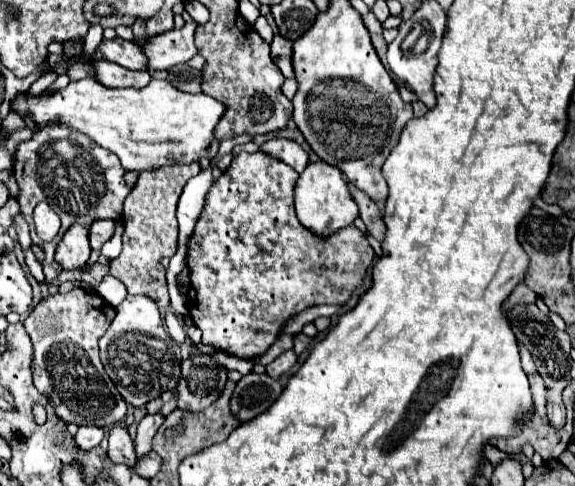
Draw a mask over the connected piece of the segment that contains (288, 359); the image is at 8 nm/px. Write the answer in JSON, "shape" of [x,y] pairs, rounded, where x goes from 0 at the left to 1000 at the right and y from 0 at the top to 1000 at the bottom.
{"shape":[[[504,718],[504,722],[494,722],[480,743],[473,743],[463,759],[466,759],[466,772],[473,776],[473,780],[483,780],[487,772],[494,772],[494,767],[501,767],[508,755],[511,755],[511,747],[518,743],[518,730]]]}

